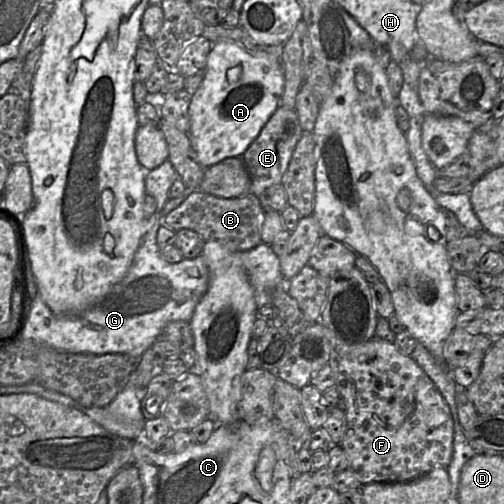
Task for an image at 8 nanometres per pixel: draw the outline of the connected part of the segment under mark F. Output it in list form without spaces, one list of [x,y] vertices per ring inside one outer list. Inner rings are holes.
[[[374,337],[358,348],[352,348],[345,356],[335,356],[333,361],[336,367],[336,386],[339,395],[344,398],[346,403],[346,429],[340,445],[348,457],[349,468],[362,485],[371,482],[409,482],[427,474],[434,468],[448,467],[453,455],[454,438],[451,410],[435,383],[411,356],[400,353],[393,342]]]

